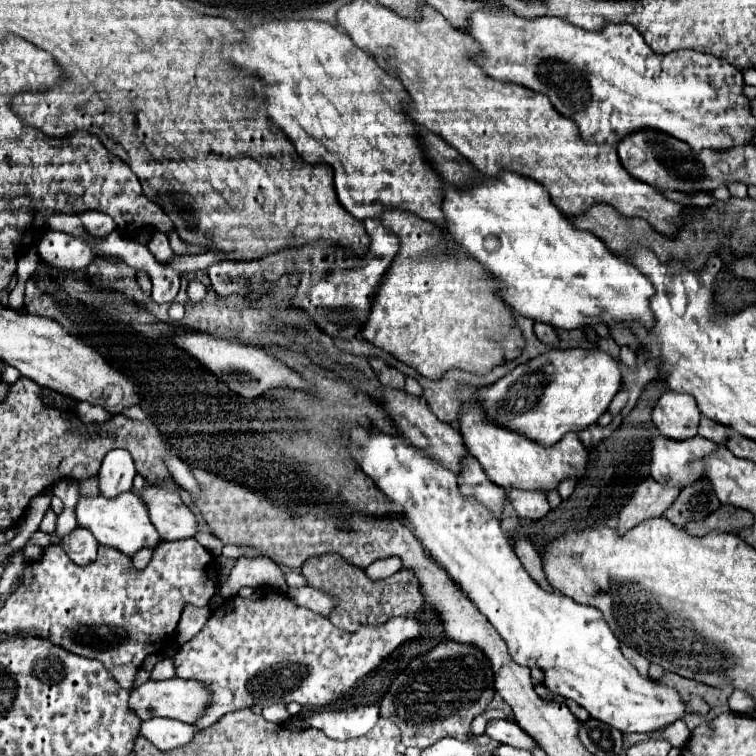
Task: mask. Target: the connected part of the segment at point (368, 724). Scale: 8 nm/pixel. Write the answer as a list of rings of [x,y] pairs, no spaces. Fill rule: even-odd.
[[[356,705],[346,709],[322,709],[312,711],[304,707],[296,719],[308,723],[310,727],[322,729],[332,739],[354,739],[378,723],[378,705]]]

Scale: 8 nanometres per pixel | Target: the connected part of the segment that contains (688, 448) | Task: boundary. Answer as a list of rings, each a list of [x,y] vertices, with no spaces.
[[[662,435],[650,437],[650,469],[658,483],[672,487],[686,487],[704,477],[700,459],[712,451],[716,443],[700,435],[694,439],[666,439]]]

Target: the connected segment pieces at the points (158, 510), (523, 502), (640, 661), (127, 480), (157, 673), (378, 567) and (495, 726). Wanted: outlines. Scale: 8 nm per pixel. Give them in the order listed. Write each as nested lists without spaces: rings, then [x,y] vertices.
[[[148,483],[142,487],[142,491],[138,491],[138,497],[144,501],[152,525],[160,533],[162,541],[194,537],[196,517],[182,503],[176,491],[164,489],[156,483]]]
[[[508,489],[508,501],[512,503],[520,519],[542,519],[550,511],[548,497],[544,491]]]
[[[624,647],[624,657],[640,671],[640,675],[646,675],[646,677],[648,677],[648,667],[650,667],[650,663],[648,663],[638,651],[634,651],[634,649],[630,649],[630,647]]]
[[[112,449],[100,467],[100,493],[106,497],[116,497],[122,491],[132,489],[132,479],[136,475],[136,467],[132,455],[126,449]]]
[[[168,657],[160,659],[160,661],[154,665],[154,669],[150,671],[150,679],[152,679],[152,681],[172,679],[172,677],[176,677],[176,673],[174,673],[174,663],[172,663]]]
[[[390,557],[390,559],[376,559],[372,565],[368,565],[366,575],[370,579],[386,579],[390,575],[394,575],[396,571],[400,571],[400,559],[398,557]]]
[[[508,719],[488,721],[486,723],[486,735],[500,741],[500,743],[520,747],[520,749],[528,749],[528,751],[536,745],[528,733],[524,733],[514,721],[508,721]]]

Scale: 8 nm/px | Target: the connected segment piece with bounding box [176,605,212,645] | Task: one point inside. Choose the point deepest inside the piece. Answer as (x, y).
(193, 619)

